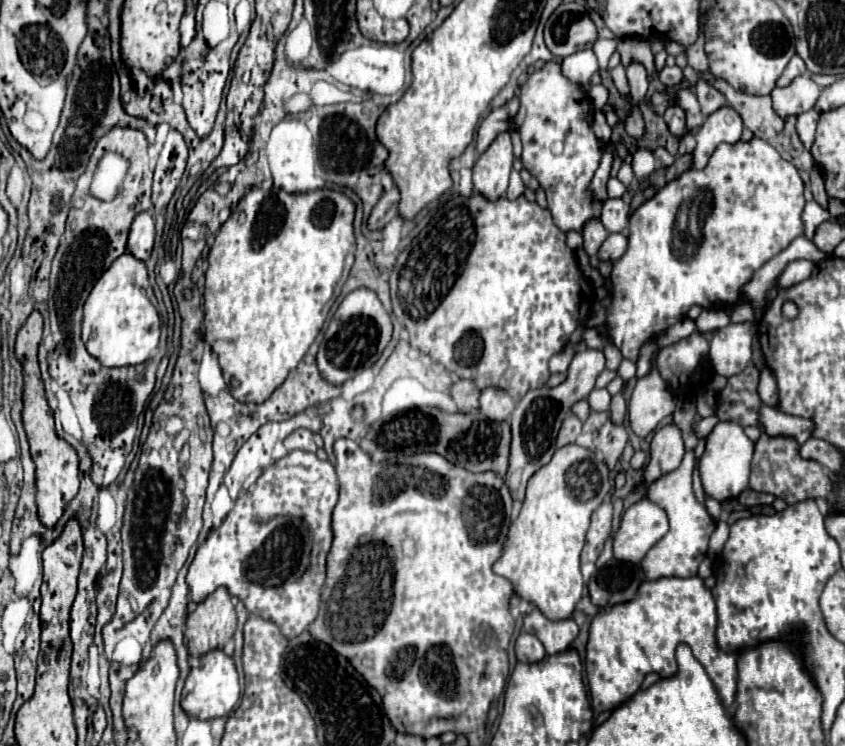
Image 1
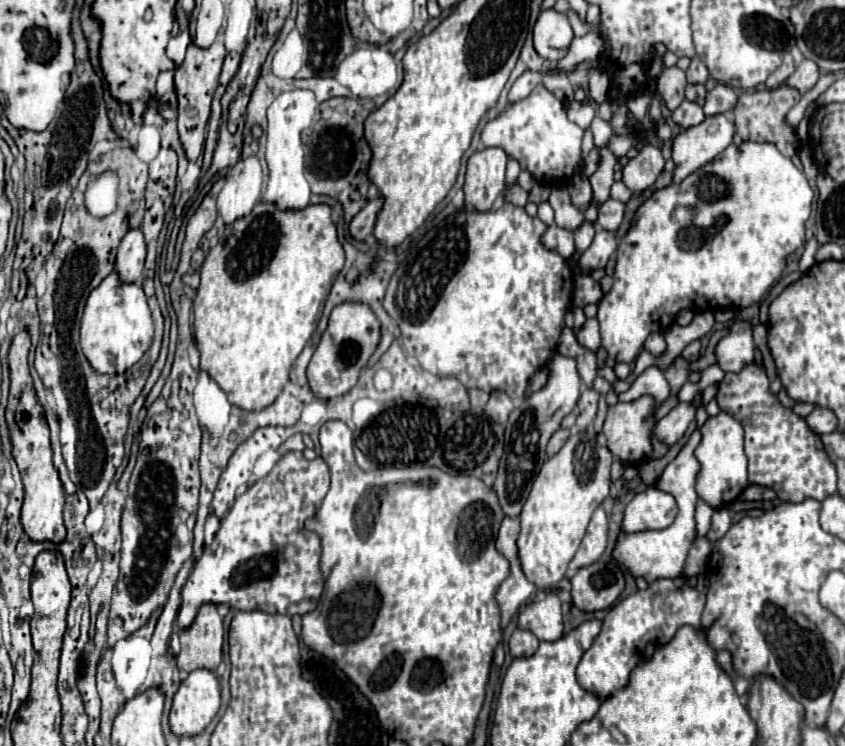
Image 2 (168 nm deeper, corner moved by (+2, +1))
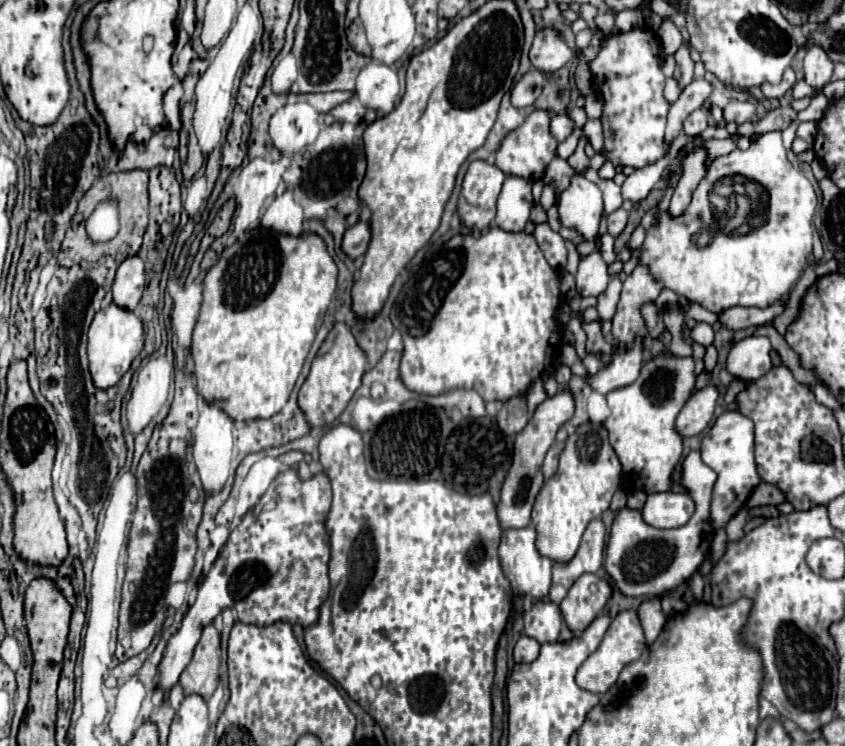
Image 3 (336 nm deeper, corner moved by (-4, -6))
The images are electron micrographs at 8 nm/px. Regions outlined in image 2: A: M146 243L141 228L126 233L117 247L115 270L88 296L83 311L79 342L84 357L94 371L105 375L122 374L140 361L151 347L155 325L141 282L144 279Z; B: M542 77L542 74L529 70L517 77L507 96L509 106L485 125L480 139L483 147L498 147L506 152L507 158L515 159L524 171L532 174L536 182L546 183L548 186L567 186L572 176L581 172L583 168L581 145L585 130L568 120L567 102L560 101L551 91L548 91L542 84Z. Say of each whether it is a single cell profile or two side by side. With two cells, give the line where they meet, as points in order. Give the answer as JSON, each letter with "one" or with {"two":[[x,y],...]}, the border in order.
{"A":{"two":[[115,269],[117,276],[122,281],[140,284]]},"B":{"two":[[541,84],[539,83],[523,98],[509,104]]}}

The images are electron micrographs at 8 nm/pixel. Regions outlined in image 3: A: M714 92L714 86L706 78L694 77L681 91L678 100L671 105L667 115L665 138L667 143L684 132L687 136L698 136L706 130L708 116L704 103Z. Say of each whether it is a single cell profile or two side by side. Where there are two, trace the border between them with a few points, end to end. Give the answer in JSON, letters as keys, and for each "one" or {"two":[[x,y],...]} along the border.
{"A":{"two":[[702,108],[698,107],[682,123],[682,131]]}}

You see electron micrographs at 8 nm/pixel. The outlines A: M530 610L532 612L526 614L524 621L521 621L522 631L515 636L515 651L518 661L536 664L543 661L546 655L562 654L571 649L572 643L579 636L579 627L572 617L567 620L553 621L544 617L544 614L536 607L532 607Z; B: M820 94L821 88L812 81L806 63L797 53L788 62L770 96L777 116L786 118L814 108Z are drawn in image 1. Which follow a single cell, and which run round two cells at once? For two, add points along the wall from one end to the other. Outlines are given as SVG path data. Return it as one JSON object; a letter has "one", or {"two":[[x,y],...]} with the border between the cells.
{"A":{"two":[[522,630],[533,633],[539,639],[547,654]]},"B":{"two":[[807,73],[796,77],[788,85],[777,87]]}}

